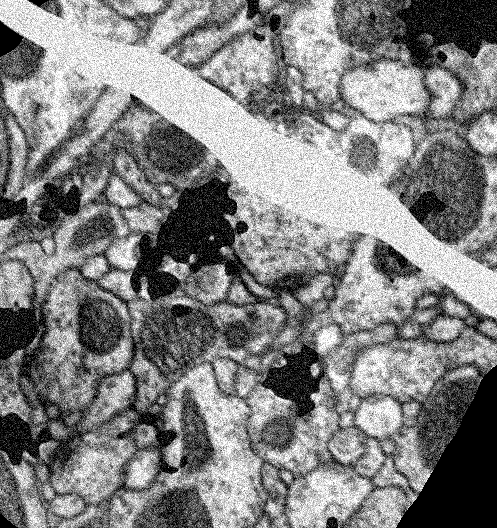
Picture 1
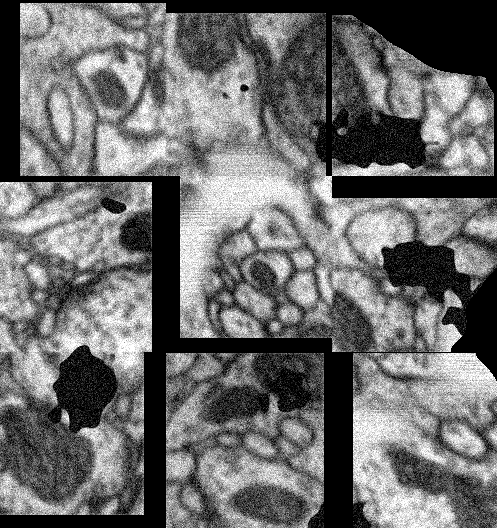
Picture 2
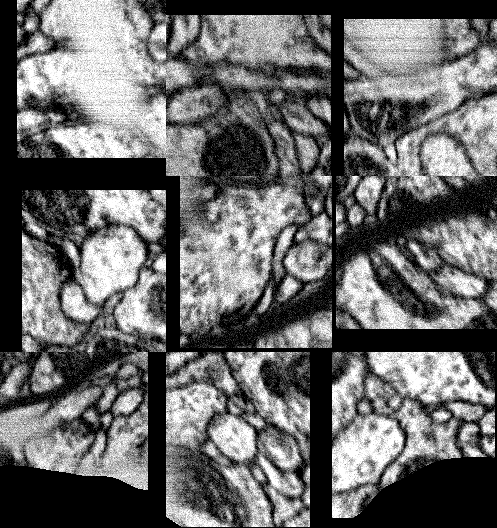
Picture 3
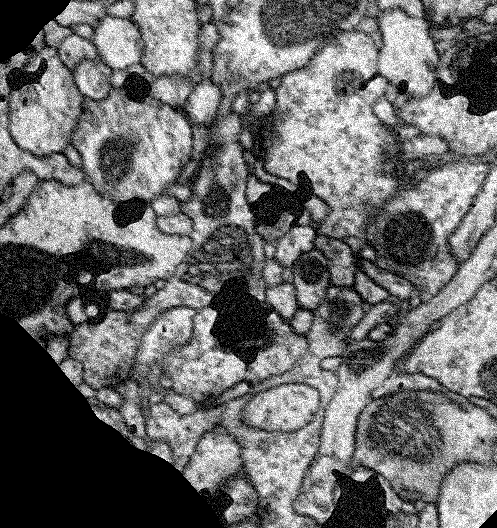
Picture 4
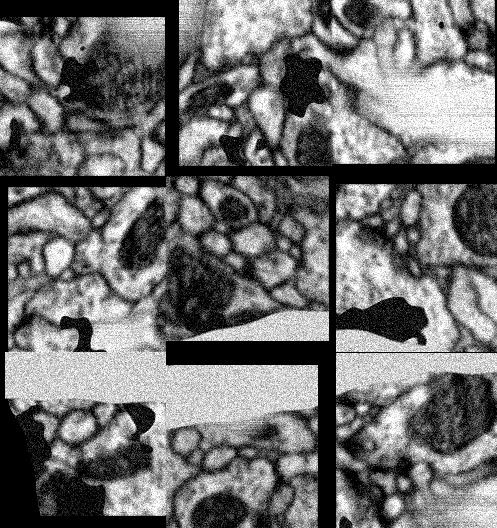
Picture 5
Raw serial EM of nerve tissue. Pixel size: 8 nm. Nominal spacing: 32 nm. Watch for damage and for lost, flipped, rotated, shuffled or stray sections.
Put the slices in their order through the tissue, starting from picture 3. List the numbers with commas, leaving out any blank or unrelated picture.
3, 1, 4, 2, 5

